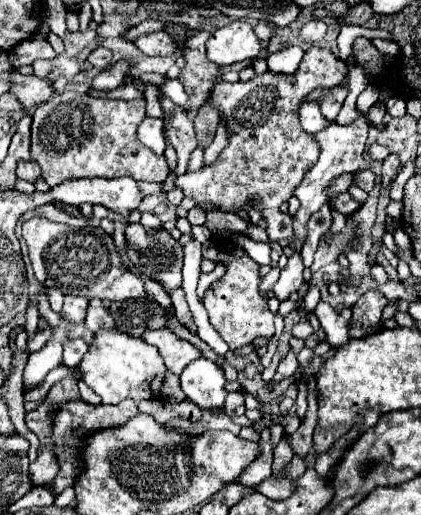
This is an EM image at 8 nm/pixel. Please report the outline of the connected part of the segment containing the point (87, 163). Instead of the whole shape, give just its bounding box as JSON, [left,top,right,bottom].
[31,91,169,187]

